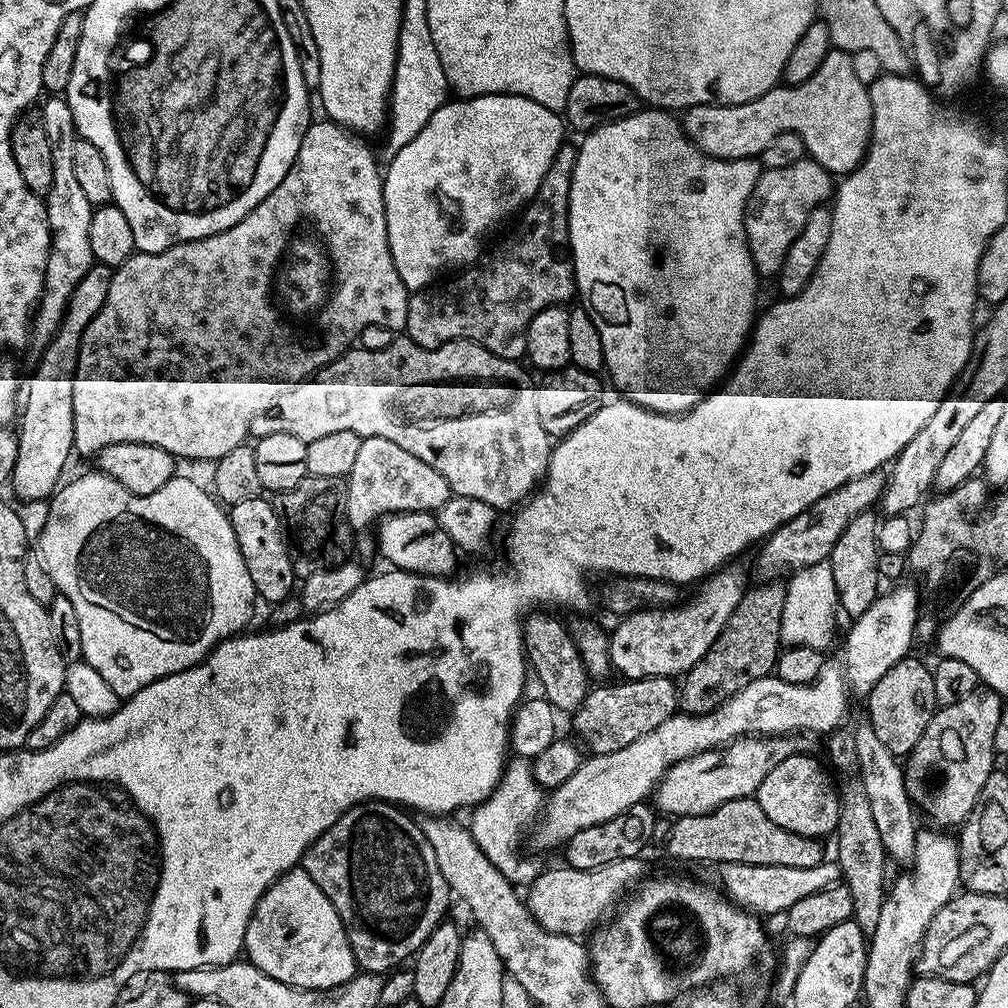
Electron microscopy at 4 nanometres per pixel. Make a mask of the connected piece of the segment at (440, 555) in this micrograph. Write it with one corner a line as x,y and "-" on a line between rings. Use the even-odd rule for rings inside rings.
393,512
390,516
385,516
379,521
380,544
378,540
378,552
381,552
389,560
393,569
402,572
414,572
418,576
446,576
451,577
457,571
456,556
458,549
453,544
452,539
438,526
435,515
430,512

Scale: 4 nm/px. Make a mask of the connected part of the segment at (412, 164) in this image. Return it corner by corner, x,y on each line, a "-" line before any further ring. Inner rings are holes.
501,94
499,96
469,96
467,98
456,98
451,102
442,105
430,118
428,126
414,138
414,142
406,142
398,154
387,161
384,178
384,209
386,210
386,234
388,235
388,245
390,254
394,258
394,266
398,270
398,278
410,290
419,290
429,287
430,282
436,282
445,274
453,270
463,270
476,263
482,255
480,247
484,244
484,235
495,226
499,220
507,218
511,212
519,213
527,205
529,200
534,198
538,186
542,186
542,178
546,178
546,170
550,170
550,162
554,162
554,154
565,144
566,120
559,112
552,112
546,106
538,106
530,98
521,96
510,96

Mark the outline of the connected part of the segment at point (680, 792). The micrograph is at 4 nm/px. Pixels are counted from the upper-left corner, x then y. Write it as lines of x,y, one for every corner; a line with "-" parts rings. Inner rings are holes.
808,734
743,736
741,740
734,740
722,748
696,754
694,758
675,764
660,780
654,793
655,807
675,818
713,812
718,806
743,796
755,797
766,774
791,755
807,753
812,748
812,740
813,737

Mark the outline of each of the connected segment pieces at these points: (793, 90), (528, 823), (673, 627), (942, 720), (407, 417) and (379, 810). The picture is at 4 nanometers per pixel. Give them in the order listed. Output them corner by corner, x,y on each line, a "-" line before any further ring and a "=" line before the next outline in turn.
839,50
829,52
826,62
822,62
822,66
818,66
818,74
814,74
814,78
806,78
806,82
802,82
801,84
784,84
783,86
774,87
766,94
762,94
750,102
742,102
741,104
699,104
698,106
687,109
687,111
683,113
682,123
684,125
684,133
692,139
692,143
707,156
713,156
719,160
750,160
759,157
766,150
766,146
770,146
770,142
774,142
774,138
778,138
778,134
793,132
802,138
807,155
811,157
811,159
816,160
824,169
840,178
847,176
848,173
854,171
856,167
863,162
864,156
868,153
869,145
872,143
872,107
870,106
868,85
863,84
857,75
854,74
852,53
=
513,755
505,763
504,773
500,776
500,781
495,790
482,803
477,804
475,808
471,809
470,816
472,816
472,824
470,823
470,831
474,842
478,842
482,854
486,854
486,858
490,858
490,862
494,862
494,866
498,866
498,870
502,870
502,874
507,876
513,885
527,885
535,878
538,871
538,865
530,857
520,856
520,843
524,840
524,831
528,827
529,831
539,821
545,803
546,792
534,778
534,774
532,773
532,760
527,756
=
732,562
712,573
695,589
688,604
681,602
675,608
643,608
623,617
616,629
611,629
608,656
612,659
612,668
620,671
625,680
641,680
655,676
683,677
714,646
722,626
730,622
730,614
742,602
749,587
748,576
=
977,686
974,694
962,698
962,702
945,708
937,707
936,713
930,718
930,726
926,726
922,738
918,738
918,746
914,746
914,750
908,753
904,764
904,785
913,805
923,815
925,812
936,823
933,825
937,829
952,830
948,828
955,829
963,825
974,810
978,794
982,794
982,786
986,786
986,778
990,778
994,770
994,730
998,730
998,718
1002,718
1002,710
1005,707
1005,701
997,692
=
392,338
385,348
360,348
353,346
346,352
341,352
336,359
325,364
315,376
299,380
297,384
289,384
287,390
278,394
278,398
270,406
270,410
262,410
258,418
254,418
251,435
259,438
266,434
294,434
294,438
302,438
310,441
314,438
322,438
326,434
335,434
341,430
354,430
354,434
359,436
377,436
386,438
390,442
402,446
409,454
414,454
414,458
422,458
426,466
434,466
442,478
452,487
453,493
466,498
478,498
478,502
486,502
486,506
497,510
515,509
524,503
529,496
539,489
543,479
548,474
548,463
552,457
554,447
553,437
549,436
546,430
542,430
542,422
538,422
538,409
534,394
536,384
519,367
515,360
507,360
501,356
494,355
490,350
486,350
481,344
471,340
450,340
448,343
437,348
423,348
418,346
413,340
407,338
=
369,800
366,804
356,804
350,810
343,812
338,818
338,822
334,822
334,826
330,826
330,830
323,832
304,852
302,861
304,872
310,874
310,878
314,878
314,882
322,890
322,894
326,894
326,898
330,898
342,926
346,930
357,965
366,972
388,974
397,966
403,965
400,963
407,956
408,959
415,957
426,942
426,938
430,938
432,931
447,917
444,915
448,912
450,889
446,878
442,878
442,870
438,870
438,858
434,858
434,846
430,846
430,842
426,842
426,834
422,834
419,823
415,819
411,820
407,815
411,816
403,807
379,800

